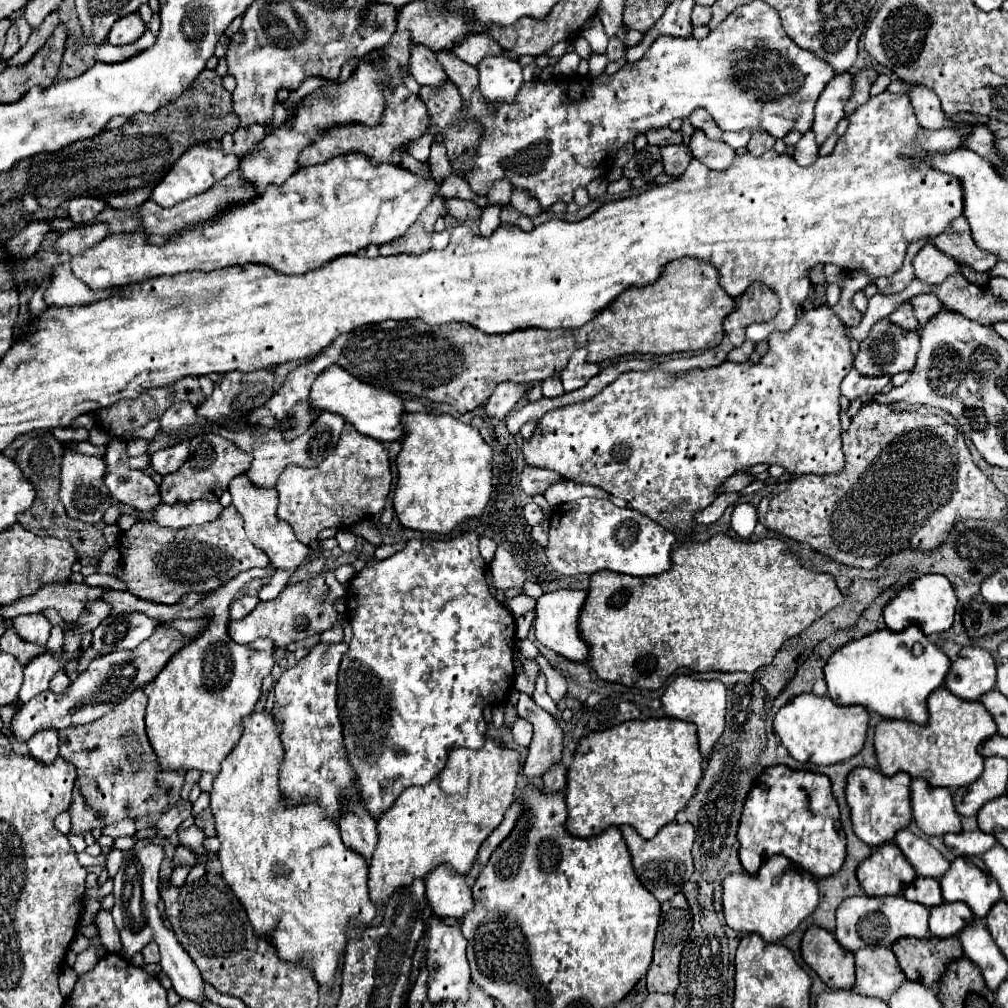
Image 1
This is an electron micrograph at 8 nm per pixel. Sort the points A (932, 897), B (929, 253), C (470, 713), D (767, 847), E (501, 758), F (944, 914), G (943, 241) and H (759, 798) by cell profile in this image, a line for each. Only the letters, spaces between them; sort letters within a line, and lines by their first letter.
A
B
C
D H
E
F
G

